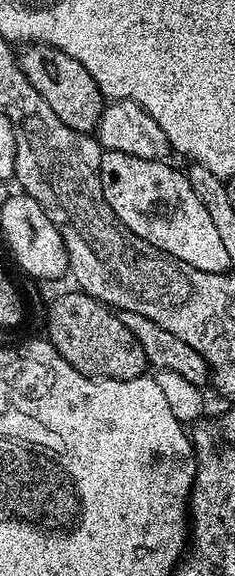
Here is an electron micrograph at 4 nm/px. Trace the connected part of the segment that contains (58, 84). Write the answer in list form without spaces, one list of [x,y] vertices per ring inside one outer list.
[[[31,43],[22,46],[19,51],[19,62],[27,81],[35,85],[35,93],[47,101],[51,113],[67,125],[67,129],[75,129],[86,133],[96,132],[97,122],[106,105],[106,98],[101,94],[99,85],[87,73],[75,57],[63,53],[59,48],[52,47],[46,43]]]

